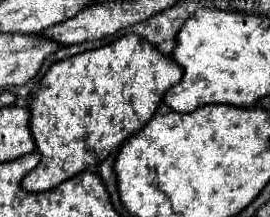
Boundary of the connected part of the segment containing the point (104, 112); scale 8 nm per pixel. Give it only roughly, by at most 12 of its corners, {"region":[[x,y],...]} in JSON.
{"region":[[137,34],[51,64],[29,102],[53,190],[145,128],[183,70]]}

